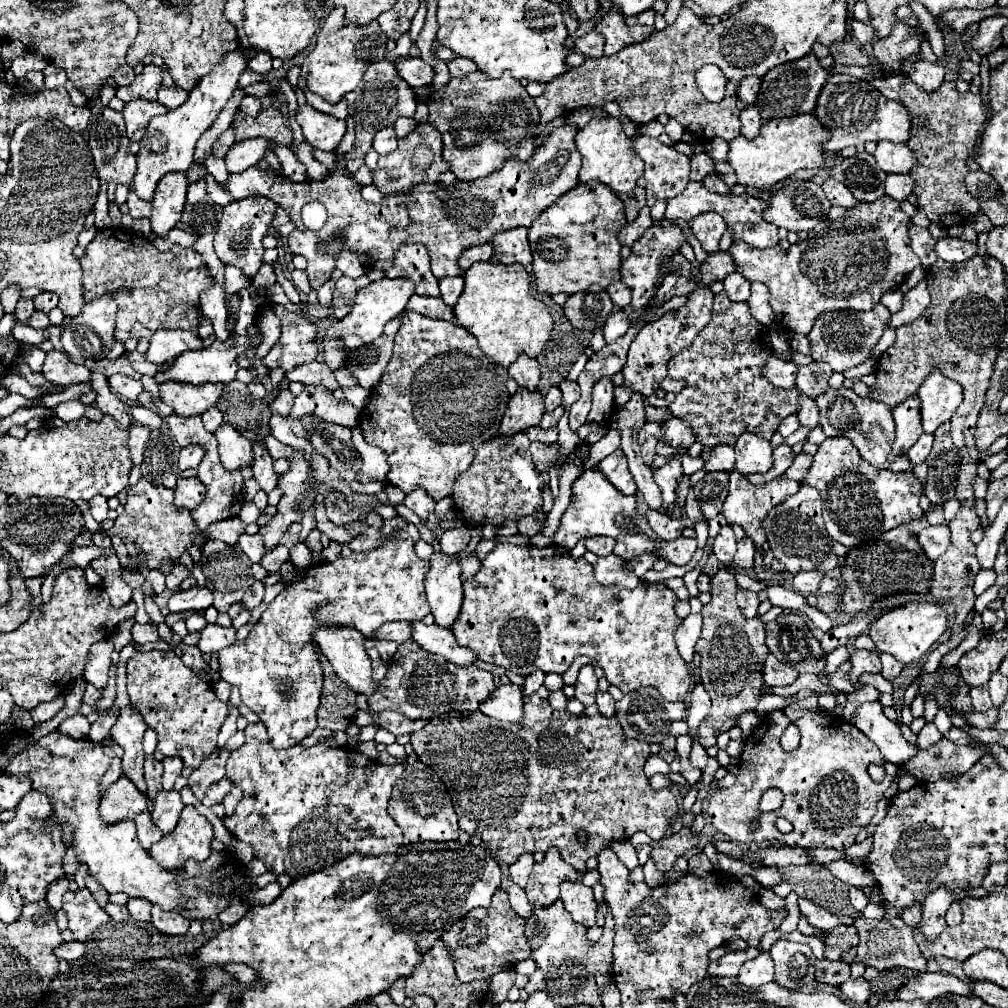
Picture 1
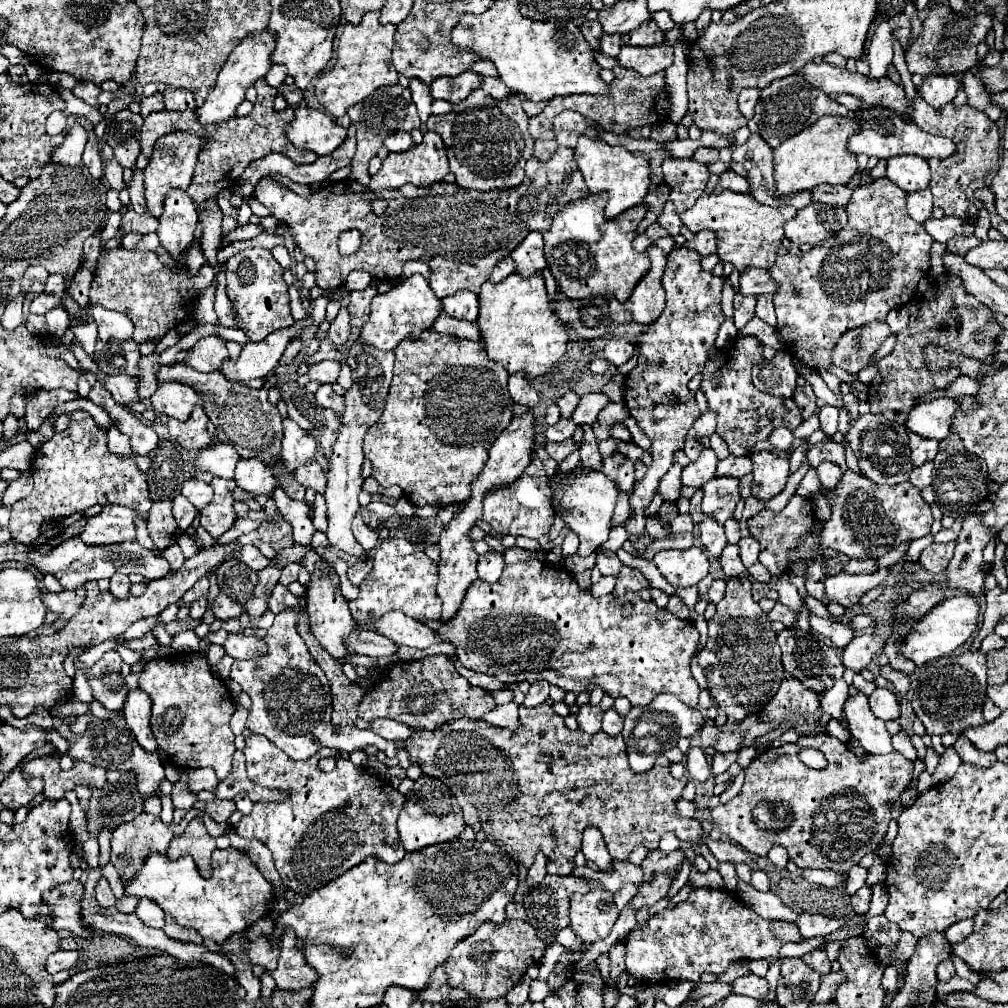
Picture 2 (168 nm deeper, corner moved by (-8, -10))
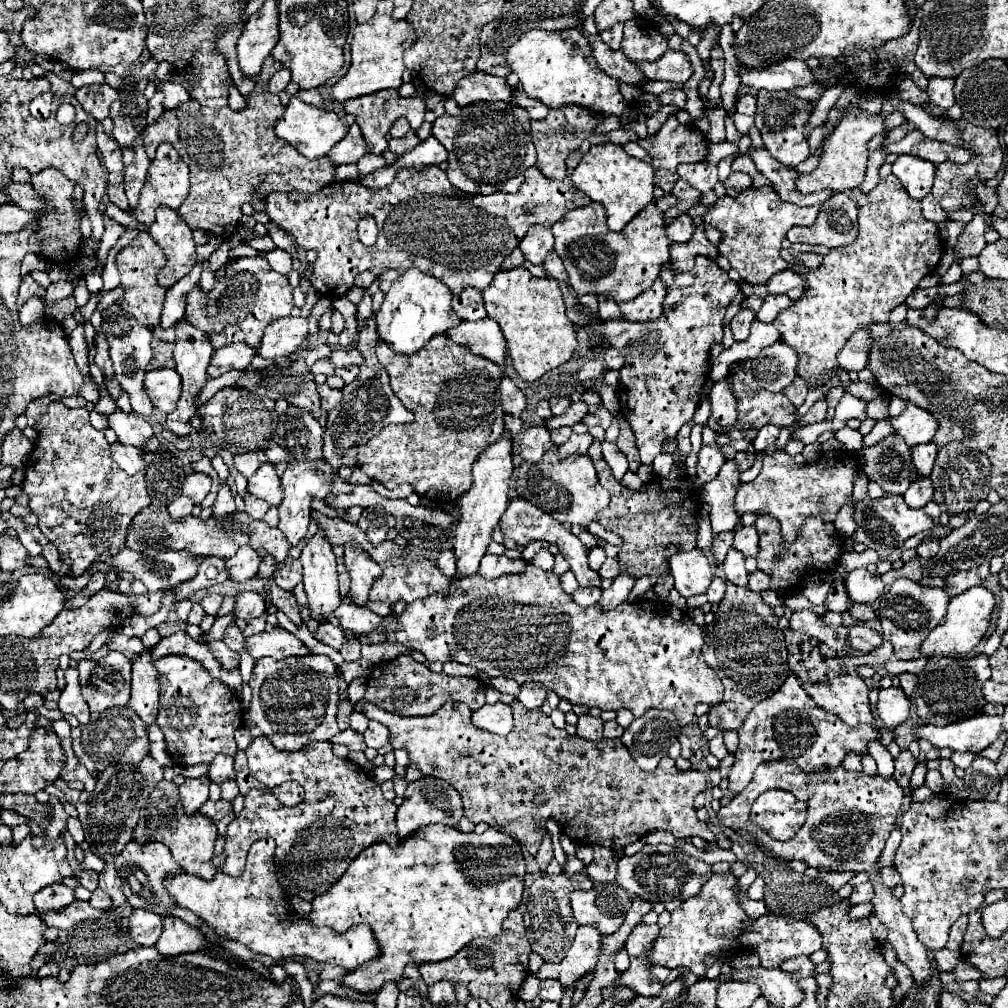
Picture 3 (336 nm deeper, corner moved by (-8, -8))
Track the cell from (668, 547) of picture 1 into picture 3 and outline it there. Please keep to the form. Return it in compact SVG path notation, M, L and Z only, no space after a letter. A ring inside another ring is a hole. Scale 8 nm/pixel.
M700 549L678 551L670 557L670 571L674 577L674 587L682 597L692 597L706 593L712 581L712 569L706 555Z

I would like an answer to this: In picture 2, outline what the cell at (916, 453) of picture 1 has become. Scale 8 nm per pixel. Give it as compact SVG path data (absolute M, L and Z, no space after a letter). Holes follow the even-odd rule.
M926 461L926 463L920 465L920 467L914 467L912 473L910 473L910 483L912 483L914 487L918 487L918 489L928 487L930 481L932 481L932 467L934 467L932 461Z

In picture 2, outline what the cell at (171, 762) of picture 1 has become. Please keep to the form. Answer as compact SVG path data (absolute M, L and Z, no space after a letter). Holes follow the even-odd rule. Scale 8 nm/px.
M186 769L180 773L180 781L184 781L192 793L198 793L202 789L212 791L218 783L216 773L212 769Z

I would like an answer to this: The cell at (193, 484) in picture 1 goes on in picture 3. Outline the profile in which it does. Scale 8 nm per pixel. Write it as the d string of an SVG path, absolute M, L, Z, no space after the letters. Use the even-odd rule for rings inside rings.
M190 473L190 475L186 475L186 479L184 479L182 491L184 491L186 497L190 497L190 499L198 505L198 503L202 503L202 499L208 495L210 485L212 485L212 479L210 479L206 473Z

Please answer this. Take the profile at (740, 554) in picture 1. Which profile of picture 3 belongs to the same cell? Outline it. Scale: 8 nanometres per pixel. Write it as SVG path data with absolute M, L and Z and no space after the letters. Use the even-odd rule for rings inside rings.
M754 525L742 527L734 533L734 549L742 551L746 557L756 557L758 553L758 533Z

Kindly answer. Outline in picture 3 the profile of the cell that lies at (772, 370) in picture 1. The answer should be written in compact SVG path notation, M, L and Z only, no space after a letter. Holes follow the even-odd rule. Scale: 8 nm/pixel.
M778 341L762 349L760 355L752 359L752 373L762 389L778 393L794 381L796 365L798 365L796 349L786 345L784 341Z

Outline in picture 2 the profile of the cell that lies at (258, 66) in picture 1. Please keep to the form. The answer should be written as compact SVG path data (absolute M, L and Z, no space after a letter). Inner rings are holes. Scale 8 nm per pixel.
M272 65L264 79L270 87L278 87L284 81L284 77L286 77L286 67L284 65Z

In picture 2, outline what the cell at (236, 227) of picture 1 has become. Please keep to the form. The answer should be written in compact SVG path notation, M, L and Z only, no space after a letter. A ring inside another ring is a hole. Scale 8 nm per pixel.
M252 247L232 255L226 261L226 281L226 293L236 309L238 323L244 331L250 333L252 341L262 341L268 333L282 327L290 327L294 323L290 315L288 285L282 279L282 267L268 249Z

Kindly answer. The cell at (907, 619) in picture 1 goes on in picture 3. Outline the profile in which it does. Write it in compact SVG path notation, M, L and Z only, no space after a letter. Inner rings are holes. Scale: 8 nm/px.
M982 585L970 587L968 591L952 597L944 621L940 621L940 625L922 643L922 653L926 653L926 655L950 655L950 653L968 655L970 651L974 651L974 647L986 635L988 623L990 623L990 615L994 611L994 607L996 607L994 593L988 591Z

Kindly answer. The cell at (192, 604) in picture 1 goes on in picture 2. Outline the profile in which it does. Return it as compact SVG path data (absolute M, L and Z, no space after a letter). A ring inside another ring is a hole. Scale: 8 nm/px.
M218 595L214 601L212 601L212 613L214 613L214 617L216 619L228 619L228 617L238 617L240 613L242 613L242 607L234 601L234 599L230 599L230 597L226 597L226 595Z

